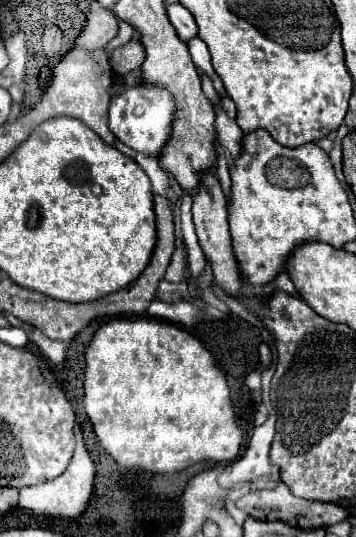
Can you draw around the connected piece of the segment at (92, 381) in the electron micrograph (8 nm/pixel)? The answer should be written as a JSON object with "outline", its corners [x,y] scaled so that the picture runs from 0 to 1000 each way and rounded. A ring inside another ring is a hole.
{"outline":[[[329,590],[264,618],[236,667],[236,760],[287,834],[337,868],[483,883],[567,857],[663,857],[680,827],[680,801],[657,782],[646,723],[590,652],[534,618],[433,594]]]}

